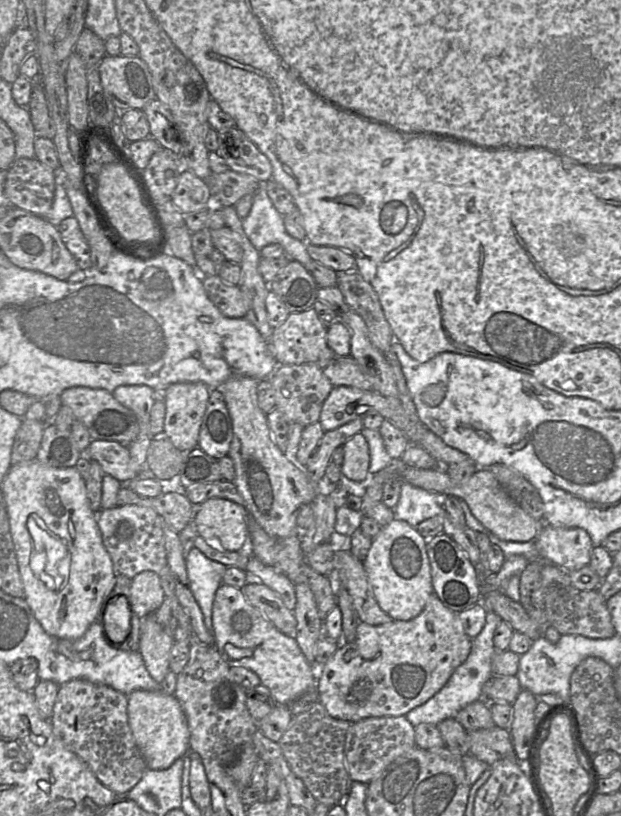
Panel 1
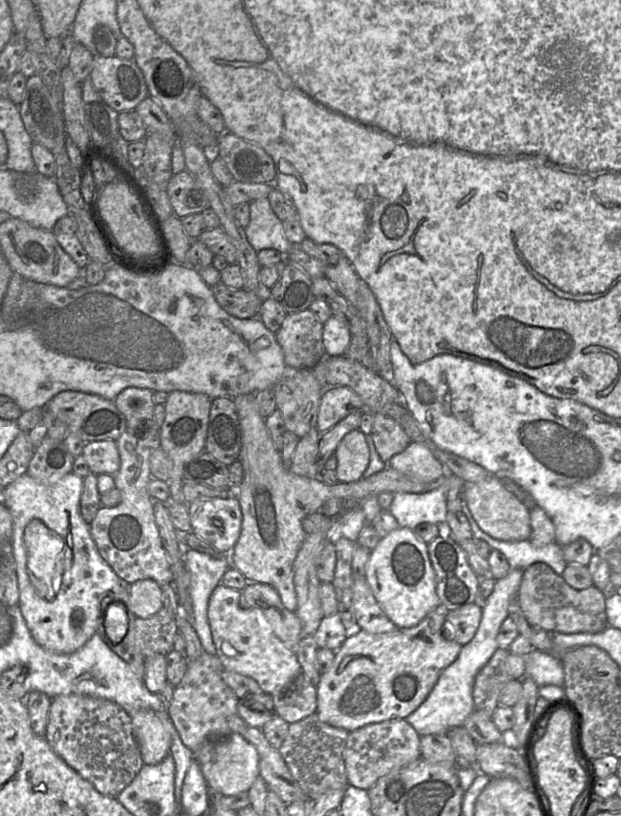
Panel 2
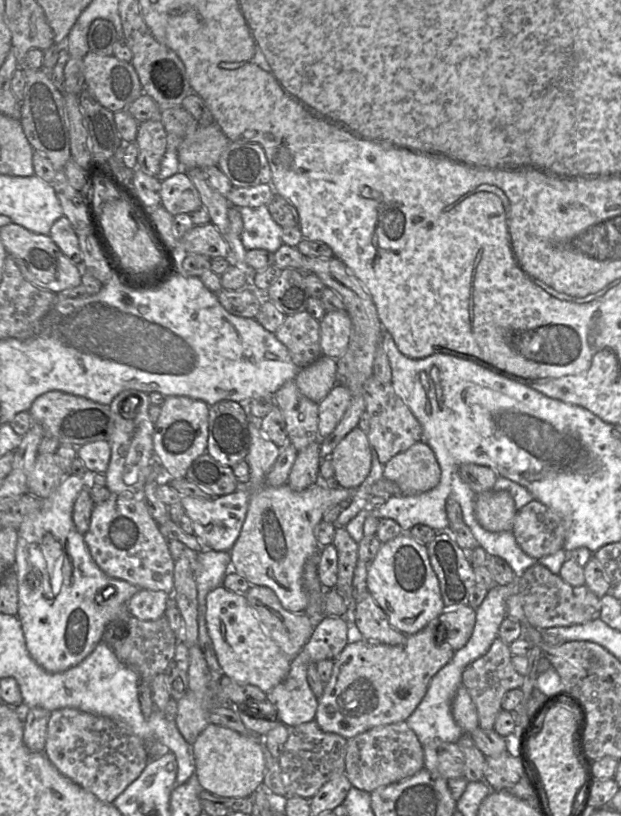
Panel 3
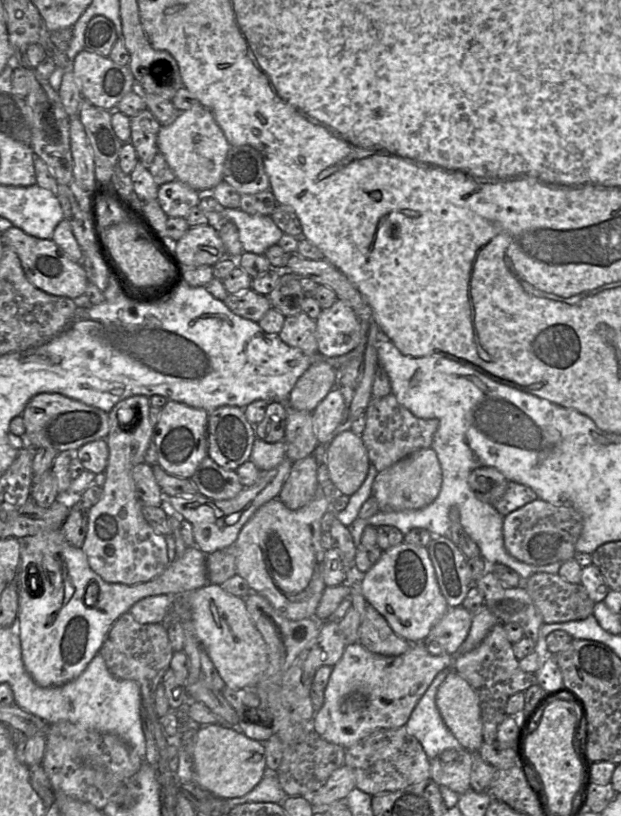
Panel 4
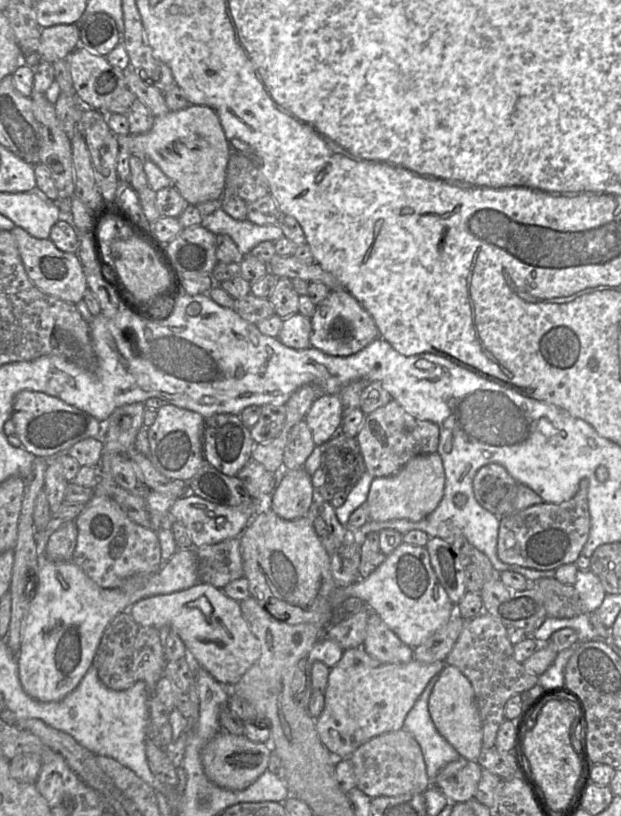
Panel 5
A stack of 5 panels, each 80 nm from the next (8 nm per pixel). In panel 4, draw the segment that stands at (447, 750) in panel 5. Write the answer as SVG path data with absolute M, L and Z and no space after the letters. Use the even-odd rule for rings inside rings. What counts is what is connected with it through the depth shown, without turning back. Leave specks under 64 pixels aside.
M452 666L436 675L413 709L405 727L425 751L429 760L450 749L464 749L445 725L436 706L436 694Z

